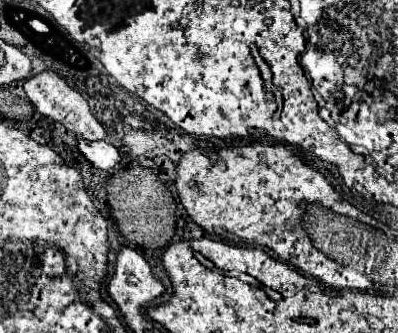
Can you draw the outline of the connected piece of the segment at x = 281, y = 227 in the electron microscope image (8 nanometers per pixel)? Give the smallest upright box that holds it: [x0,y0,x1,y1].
[176,145,382,289]

